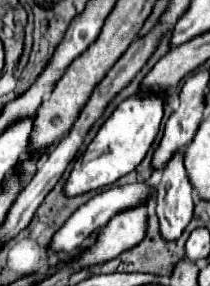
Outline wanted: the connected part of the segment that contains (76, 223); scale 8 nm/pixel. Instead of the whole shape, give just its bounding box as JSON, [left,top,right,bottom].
[48,182,156,254]

